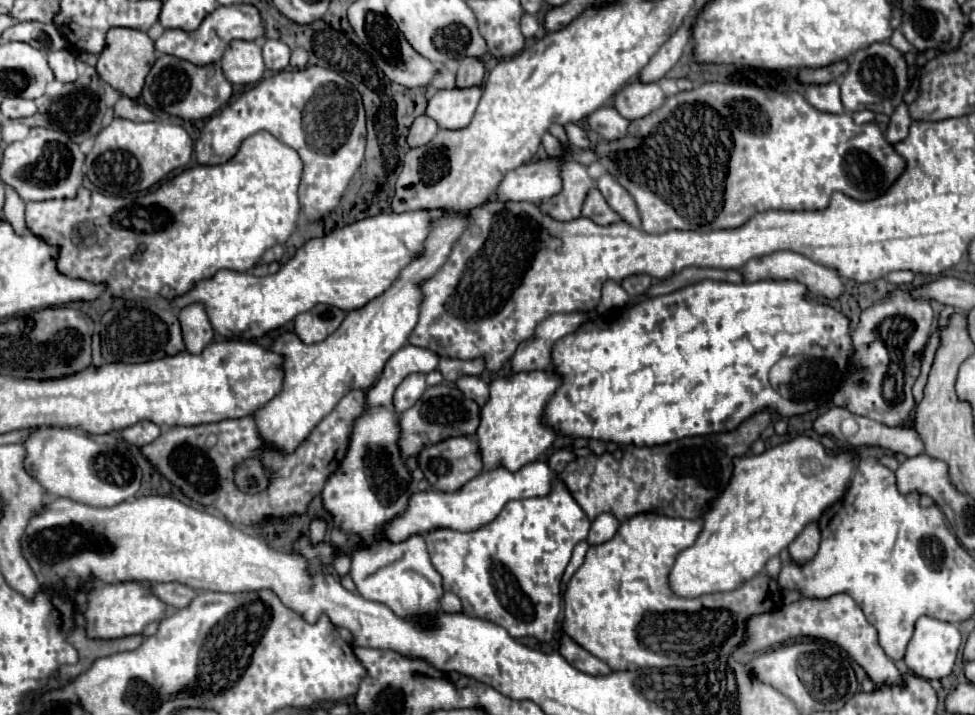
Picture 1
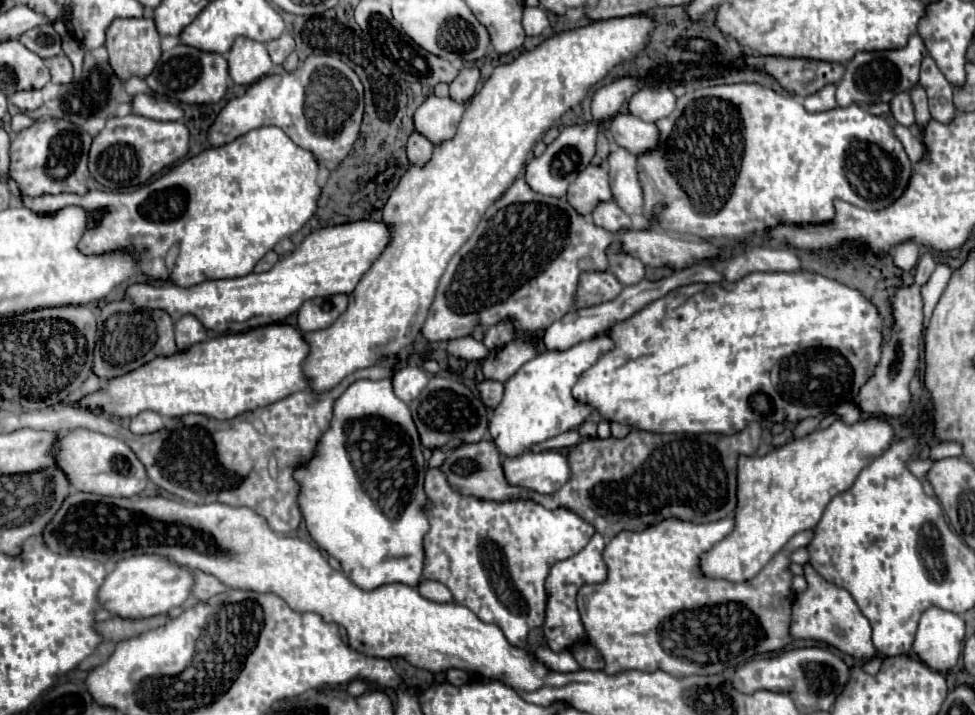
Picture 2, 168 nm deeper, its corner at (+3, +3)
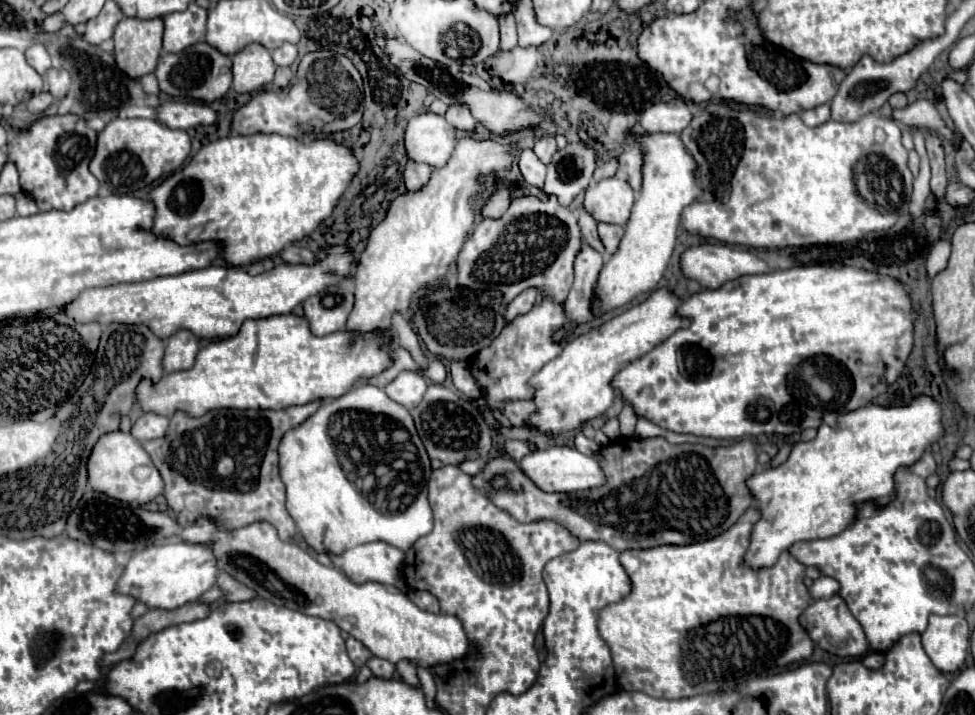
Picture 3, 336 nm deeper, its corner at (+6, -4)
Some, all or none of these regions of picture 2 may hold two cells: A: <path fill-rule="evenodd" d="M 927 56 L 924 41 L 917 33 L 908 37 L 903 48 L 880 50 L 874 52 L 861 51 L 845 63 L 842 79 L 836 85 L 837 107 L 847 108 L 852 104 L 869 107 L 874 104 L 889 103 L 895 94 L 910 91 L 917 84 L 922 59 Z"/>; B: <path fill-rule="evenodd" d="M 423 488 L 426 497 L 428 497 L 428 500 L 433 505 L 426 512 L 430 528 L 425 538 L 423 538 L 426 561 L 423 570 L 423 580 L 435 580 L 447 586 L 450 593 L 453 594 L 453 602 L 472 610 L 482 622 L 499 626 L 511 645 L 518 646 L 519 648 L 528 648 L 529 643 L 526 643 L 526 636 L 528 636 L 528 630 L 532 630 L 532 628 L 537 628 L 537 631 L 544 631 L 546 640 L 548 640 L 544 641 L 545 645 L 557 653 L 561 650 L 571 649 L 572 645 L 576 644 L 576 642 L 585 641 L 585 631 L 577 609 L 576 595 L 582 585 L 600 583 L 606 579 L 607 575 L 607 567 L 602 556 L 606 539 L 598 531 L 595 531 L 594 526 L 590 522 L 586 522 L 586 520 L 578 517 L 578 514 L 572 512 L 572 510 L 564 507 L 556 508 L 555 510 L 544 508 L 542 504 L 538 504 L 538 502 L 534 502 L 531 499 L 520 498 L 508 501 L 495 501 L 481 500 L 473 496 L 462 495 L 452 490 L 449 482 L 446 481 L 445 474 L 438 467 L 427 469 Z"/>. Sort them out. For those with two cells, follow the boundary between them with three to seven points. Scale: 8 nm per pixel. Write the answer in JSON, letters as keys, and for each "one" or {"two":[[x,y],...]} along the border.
{"A":"one","B":{"two":[[595,531],[576,553],[558,561],[549,570],[545,583],[549,598],[540,629]]}}

